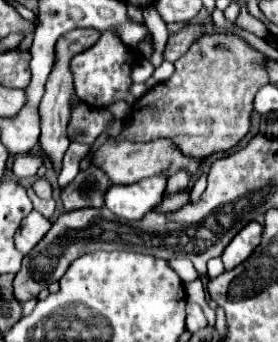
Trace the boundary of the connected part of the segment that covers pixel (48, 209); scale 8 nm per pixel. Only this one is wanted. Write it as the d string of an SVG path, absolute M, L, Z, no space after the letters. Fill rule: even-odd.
M31 186L27 188L27 194L29 194L29 198L33 200L33 208L35 208L37 212L41 212L45 218L51 218L51 216L53 216L53 212L55 212L55 202L53 202L53 198L49 198L49 200L39 198L39 196L33 192Z

